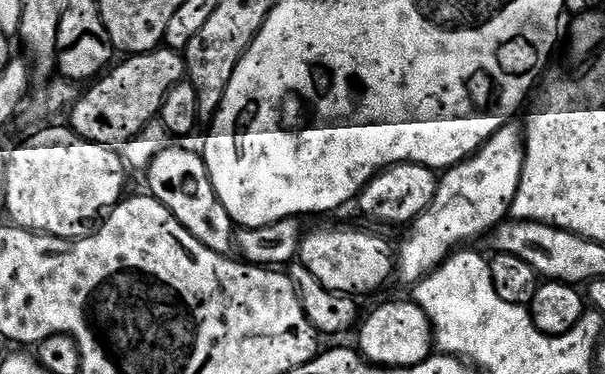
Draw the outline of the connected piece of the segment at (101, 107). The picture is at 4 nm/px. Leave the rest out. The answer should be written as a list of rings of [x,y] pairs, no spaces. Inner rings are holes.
[[[165,47],[151,53],[135,53],[120,61],[105,75],[99,76],[87,88],[91,89],[87,93],[85,90],[68,110],[69,128],[85,141],[111,147],[125,145],[128,139],[144,131],[146,124],[161,114],[168,91],[186,77],[183,54]]]

